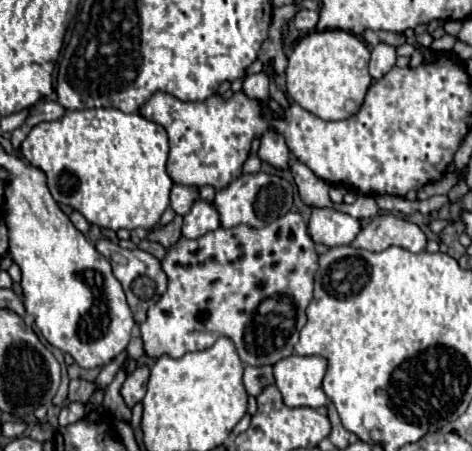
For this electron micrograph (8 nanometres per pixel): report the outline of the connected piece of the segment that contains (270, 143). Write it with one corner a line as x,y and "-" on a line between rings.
276,131
264,133
260,149
258,149
258,157
260,157
260,161
266,161
268,165
286,171
290,151
288,151
288,147
284,143
284,137
280,133
276,133

